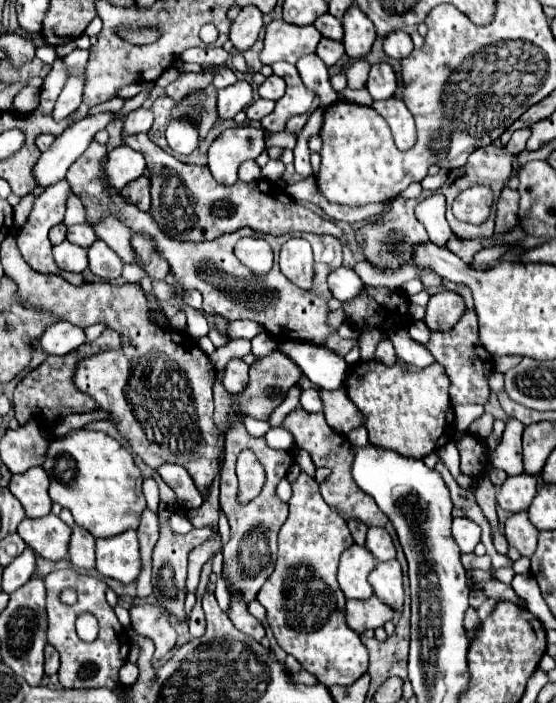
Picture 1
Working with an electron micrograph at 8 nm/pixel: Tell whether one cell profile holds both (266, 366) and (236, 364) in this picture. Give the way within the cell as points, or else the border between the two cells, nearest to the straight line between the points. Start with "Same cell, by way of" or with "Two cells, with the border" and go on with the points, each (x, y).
Two cells, with the border (249, 375), (248, 372), (250, 367)

